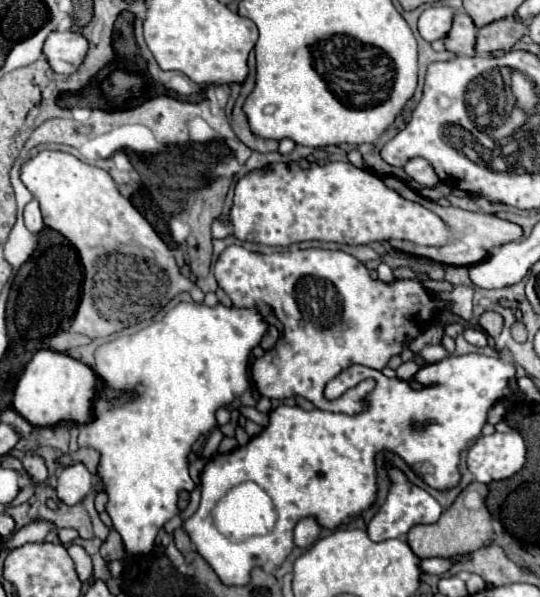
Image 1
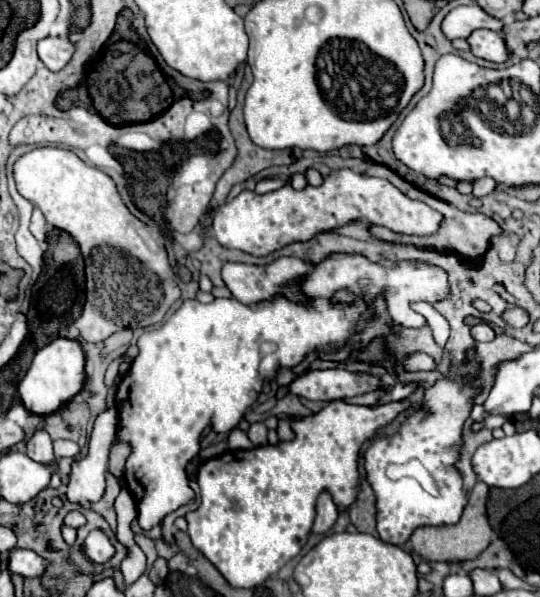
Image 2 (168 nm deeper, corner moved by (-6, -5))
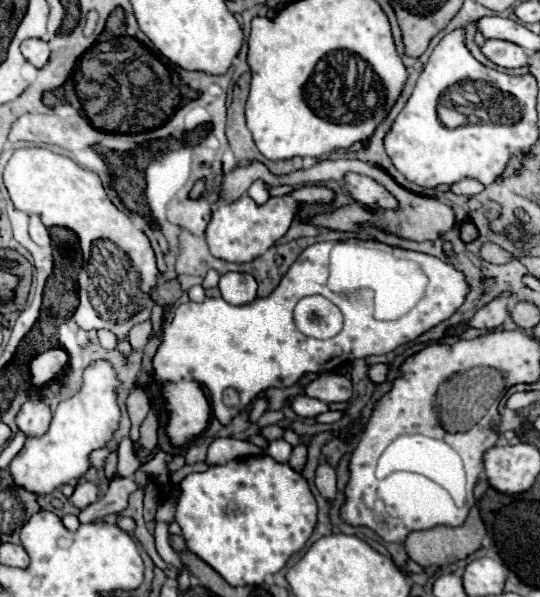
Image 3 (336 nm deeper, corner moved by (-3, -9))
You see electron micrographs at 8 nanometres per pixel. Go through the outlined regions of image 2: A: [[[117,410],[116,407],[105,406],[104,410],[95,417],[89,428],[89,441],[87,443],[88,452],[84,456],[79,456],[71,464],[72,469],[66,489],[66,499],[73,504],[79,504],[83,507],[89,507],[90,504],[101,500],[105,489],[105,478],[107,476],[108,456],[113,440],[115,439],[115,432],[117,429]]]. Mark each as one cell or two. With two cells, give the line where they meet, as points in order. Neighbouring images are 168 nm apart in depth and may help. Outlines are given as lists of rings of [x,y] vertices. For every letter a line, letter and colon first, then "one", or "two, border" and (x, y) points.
A: one

